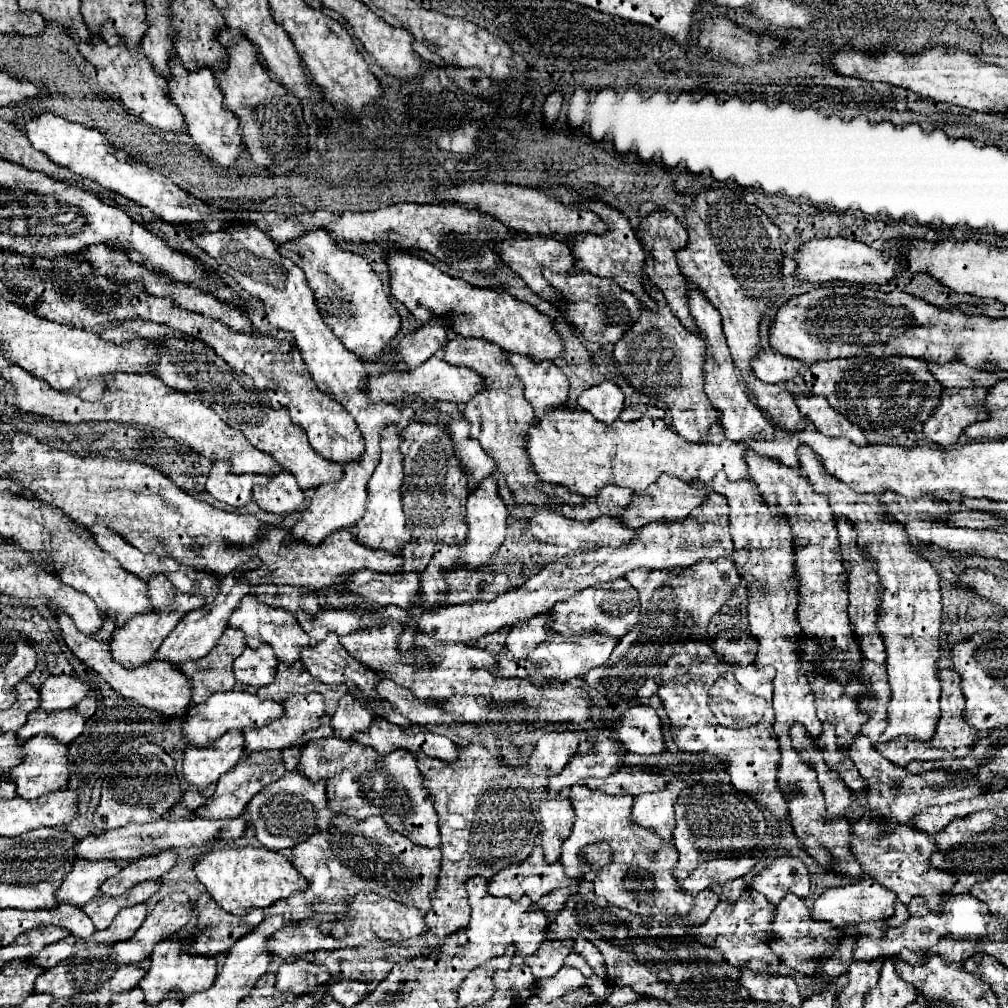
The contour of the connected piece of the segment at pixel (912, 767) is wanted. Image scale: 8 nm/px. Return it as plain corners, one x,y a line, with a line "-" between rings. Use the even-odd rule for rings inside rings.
911,762
907,766
909,772
913,774
919,774
919,772
927,772
927,770
933,770
933,768
945,768
947,764
945,762

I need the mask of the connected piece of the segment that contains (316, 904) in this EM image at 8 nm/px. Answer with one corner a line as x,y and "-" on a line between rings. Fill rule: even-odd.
335,816
331,830
321,830
309,840
293,848
293,862
309,882
305,892
295,892
289,900
267,908
269,916
289,916
293,920
307,920
311,914
333,912
343,914
349,910
353,896
361,892
375,892
383,898
415,906
423,914
431,908
431,894
437,890
441,868
439,848
421,848
409,842
407,836
393,832
379,816
353,820
351,816
-
435,860
435,862
433,862
-
311,881
315,881
313,884

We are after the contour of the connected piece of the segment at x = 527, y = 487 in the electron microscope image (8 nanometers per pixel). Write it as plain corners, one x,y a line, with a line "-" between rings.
451,336
443,348
443,360
453,366
465,366
477,372
483,378
483,390
477,392
469,402
463,404
463,414
471,424
471,436
481,442
483,450
495,462
495,478
499,482
499,492
505,504
533,504
537,508
555,510
553,498
560,498
571,506
581,505
583,497
571,492
564,486
554,486
549,491
543,491
543,482
535,474
535,468
529,460
525,436
529,426
537,420
531,404
523,396
521,380
517,378
511,362
503,356
503,350
485,340
485,338
463,338

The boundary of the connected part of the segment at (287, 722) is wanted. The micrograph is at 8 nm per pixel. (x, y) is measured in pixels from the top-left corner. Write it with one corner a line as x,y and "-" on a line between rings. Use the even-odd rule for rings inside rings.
293,694
283,700
283,714
259,730
245,730
247,750
283,750
307,730
315,730
323,716
321,694
-
259,738
259,742
257,742
-
249,740
255,740
249,744

